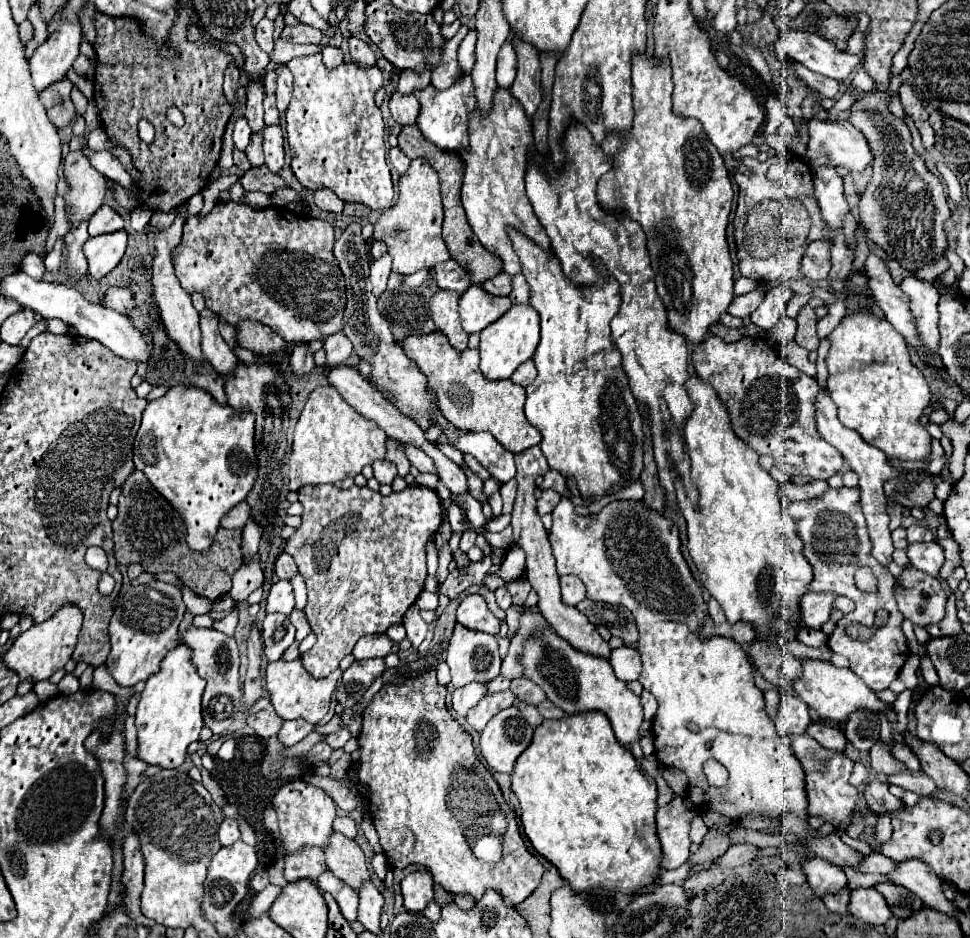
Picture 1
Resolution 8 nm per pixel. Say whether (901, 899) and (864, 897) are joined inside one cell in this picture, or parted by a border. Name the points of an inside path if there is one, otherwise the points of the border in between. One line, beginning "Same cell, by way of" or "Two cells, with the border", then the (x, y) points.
Two cells, with the border (874, 887), (878, 892), (880, 892), (880, 894), (882, 894), (882, 896), (884, 896), (885, 901), (888, 903), (888, 906), (890, 907), (893, 916)

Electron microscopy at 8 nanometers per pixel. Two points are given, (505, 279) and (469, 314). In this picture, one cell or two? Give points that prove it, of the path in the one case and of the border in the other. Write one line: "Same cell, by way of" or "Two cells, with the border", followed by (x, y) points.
Two cells, with the border (481, 285), (481, 287), (486, 292), (489, 292), (494, 296), (509, 297)

